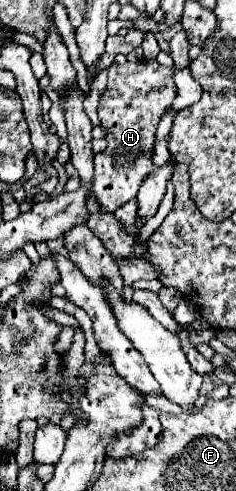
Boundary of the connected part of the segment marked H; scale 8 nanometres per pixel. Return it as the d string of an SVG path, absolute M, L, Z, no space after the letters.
M139 60L109 66L109 84L99 100L99 120L107 128L107 150L95 154L93 194L103 210L113 212L137 196L141 182L153 170L155 132L169 102L177 98L173 84L173 68L161 66L155 60Z

